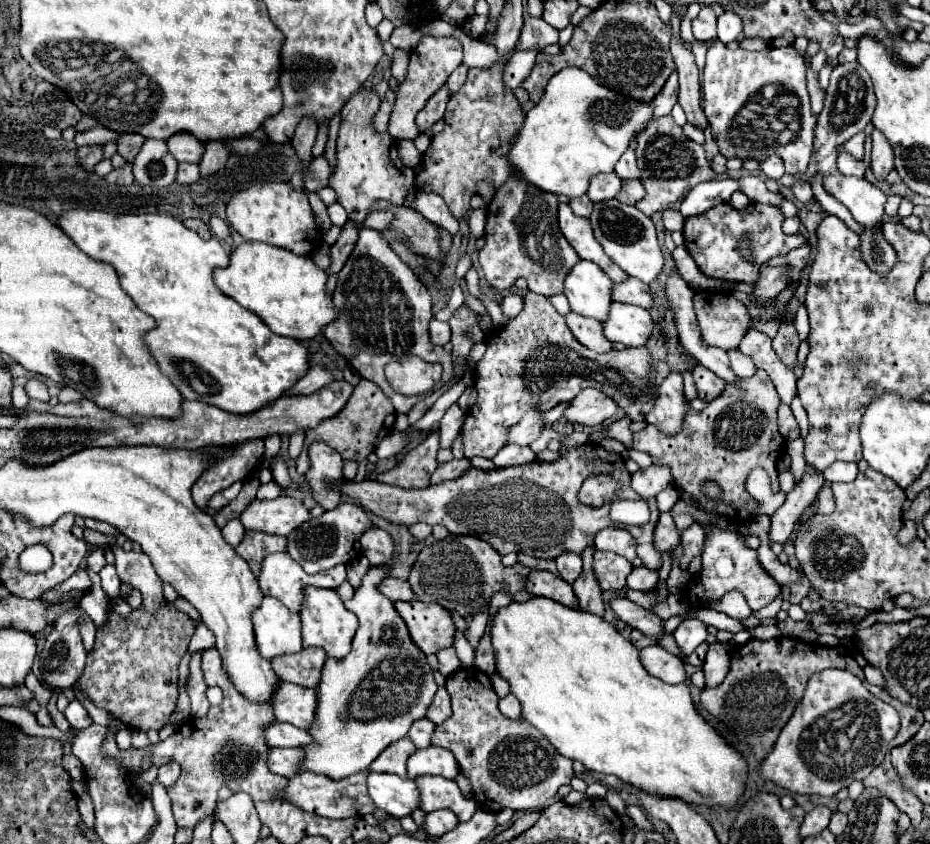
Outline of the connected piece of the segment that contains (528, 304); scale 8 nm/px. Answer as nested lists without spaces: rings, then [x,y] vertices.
[[[528,291],[524,295],[524,309],[500,329],[494,329],[486,335],[486,353],[474,367],[474,389],[478,391],[478,401],[474,409],[466,413],[464,421],[464,455],[470,459],[472,455],[482,455],[486,459],[494,457],[494,453],[506,445],[506,429],[516,425],[528,411],[542,411],[542,407],[556,407],[562,401],[572,401],[586,387],[600,389],[610,395],[618,407],[626,411],[632,421],[642,421],[644,413],[652,407],[656,387],[650,381],[650,353],[644,347],[636,349],[612,349],[608,353],[596,353],[586,349],[566,327],[562,315],[556,313],[552,303],[544,295],[536,295]]]

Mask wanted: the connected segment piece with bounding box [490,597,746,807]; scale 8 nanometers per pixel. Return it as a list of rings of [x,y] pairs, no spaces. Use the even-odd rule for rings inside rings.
[[[532,597],[524,603],[512,601],[508,607],[498,609],[498,613],[494,615],[492,625],[490,625],[490,641],[492,641],[494,659],[496,659],[496,673],[510,683],[510,693],[522,705],[522,719],[526,719],[530,725],[534,725],[558,749],[560,755],[584,763],[586,769],[616,775],[622,781],[628,781],[628,783],[632,783],[632,785],[636,785],[636,787],[640,787],[648,793],[654,793],[654,795],[660,795],[660,797],[680,797],[688,803],[732,807],[738,801],[738,797],[744,793],[746,759],[738,751],[728,747],[726,741],[698,715],[698,711],[692,705],[688,685],[686,683],[670,685],[670,683],[660,681],[658,677],[650,677],[648,671],[642,669],[642,663],[638,659],[638,649],[628,639],[624,639],[616,631],[616,627],[606,623],[602,617],[596,617],[594,613],[588,613],[588,611],[566,607],[566,605],[556,603],[548,597]]]

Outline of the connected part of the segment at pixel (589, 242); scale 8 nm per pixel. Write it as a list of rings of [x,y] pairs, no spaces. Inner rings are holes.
[[[558,203],[558,223],[566,241],[572,245],[572,249],[578,253],[580,259],[588,259],[596,263],[614,283],[624,281],[626,273],[602,251],[600,243],[592,235],[592,227],[588,219],[574,215],[568,203]]]

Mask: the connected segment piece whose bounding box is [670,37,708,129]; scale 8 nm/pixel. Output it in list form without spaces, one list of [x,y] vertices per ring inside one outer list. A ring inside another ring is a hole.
[[[676,37],[672,39],[670,51],[674,55],[678,83],[680,83],[678,103],[682,105],[682,109],[688,117],[688,123],[704,129],[708,125],[708,121],[706,121],[704,111],[700,107],[700,75],[698,75],[698,69],[694,65],[694,55],[690,51],[686,51]]]

